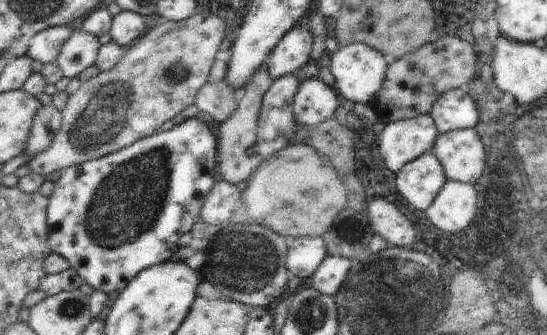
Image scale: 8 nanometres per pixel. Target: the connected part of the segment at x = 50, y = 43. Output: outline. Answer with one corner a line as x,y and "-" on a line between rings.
56,25
30,39
27,55
43,63
54,63
63,44
76,32
72,25

